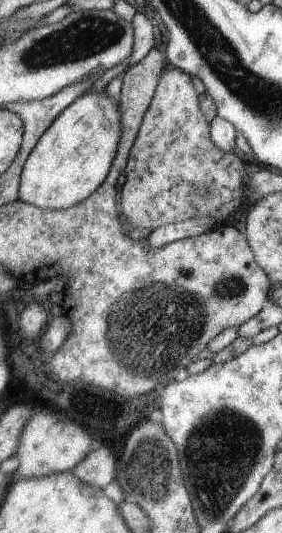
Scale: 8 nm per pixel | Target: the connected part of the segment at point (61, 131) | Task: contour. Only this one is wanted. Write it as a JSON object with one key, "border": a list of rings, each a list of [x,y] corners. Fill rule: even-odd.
{"border":[[[86,93],[74,101],[38,139],[22,169],[19,200],[45,210],[80,204],[101,186],[121,142],[121,110],[105,93]]]}

